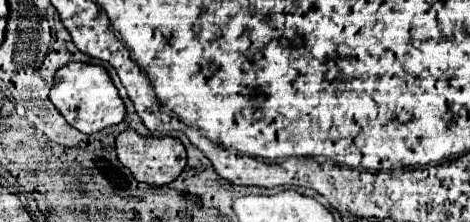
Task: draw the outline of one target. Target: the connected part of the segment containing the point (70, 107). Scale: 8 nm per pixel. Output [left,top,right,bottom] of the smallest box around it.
[49,62,125,134]

